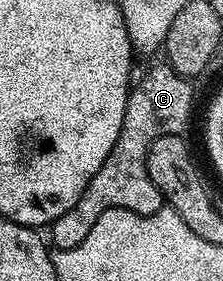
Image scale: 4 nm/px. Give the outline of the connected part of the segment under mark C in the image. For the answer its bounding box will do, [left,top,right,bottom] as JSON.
[48,65,194,250]

